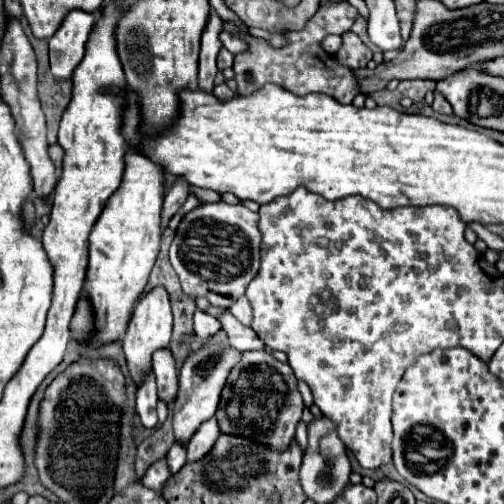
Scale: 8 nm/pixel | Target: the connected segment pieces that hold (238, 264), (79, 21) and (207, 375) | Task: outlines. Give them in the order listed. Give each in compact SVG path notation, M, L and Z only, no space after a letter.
M223 201L199 205L183 217L171 243L171 265L179 275L181 287L187 295L205 295L211 305L227 309L237 301L251 279L259 271L261 259L261 231L257 227L259 215L243 205L227 205Z
M73 9L57 33L49 39L49 53L51 53L51 73L57 79L69 79L75 67L83 61L85 43L93 31L95 15Z
M217 333L215 337L207 339L207 343L201 349L193 351L185 359L181 375L179 375L179 393L177 393L177 401L173 409L173 431L175 431L177 443L185 445L193 437L193 433L199 429L199 425L213 417L217 409L217 401L221 397L221 389L227 381L229 369L233 369L233 365L239 359L241 359L241 353L229 347L225 333Z

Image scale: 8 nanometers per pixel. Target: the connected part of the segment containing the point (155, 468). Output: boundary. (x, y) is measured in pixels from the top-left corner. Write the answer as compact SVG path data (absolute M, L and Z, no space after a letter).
M161 459L161 461L153 463L153 465L149 467L149 471L145 473L145 477L139 479L139 481L145 483L145 485L149 485L149 489L157 489L157 491L161 491L161 487L165 485L165 481L167 481L169 477L171 477L171 475L169 475L167 463L165 463L165 459Z

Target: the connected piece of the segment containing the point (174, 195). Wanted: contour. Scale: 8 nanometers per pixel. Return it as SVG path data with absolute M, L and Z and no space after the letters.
M177 179L173 189L169 189L169 193L165 195L165 201L163 201L163 211L161 211L161 227L167 229L169 225L169 219L179 211L179 207L185 203L187 199L187 189L189 189L189 183Z

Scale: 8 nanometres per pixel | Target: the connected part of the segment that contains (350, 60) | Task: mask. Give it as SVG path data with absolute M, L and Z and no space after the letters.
M349 31L349 33L343 35L343 45L341 45L341 49L335 53L335 59L337 59L341 65L349 67L349 69L365 67L365 65L371 61L371 57L373 57L371 49L369 49L367 45L363 45L363 41L361 41L353 31Z

